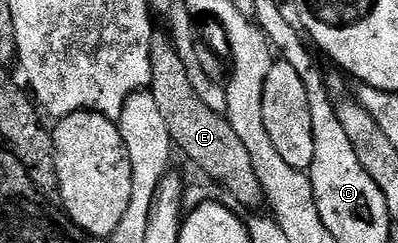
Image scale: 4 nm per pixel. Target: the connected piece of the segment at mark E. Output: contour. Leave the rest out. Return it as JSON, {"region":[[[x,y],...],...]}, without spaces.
{"region":[[[166,33],[151,35],[151,85],[149,92],[153,100],[157,100],[157,108],[165,120],[165,128],[169,128],[172,147],[179,150],[199,170],[204,170],[219,186],[227,189],[232,203],[240,202],[243,206],[255,210],[264,205],[263,189],[257,180],[257,172],[253,172],[253,160],[249,160],[249,151],[237,137],[237,132],[227,123],[224,115],[212,112],[193,92],[193,84],[189,84],[189,72],[185,72],[185,64],[181,64],[181,56],[171,43]]]}

